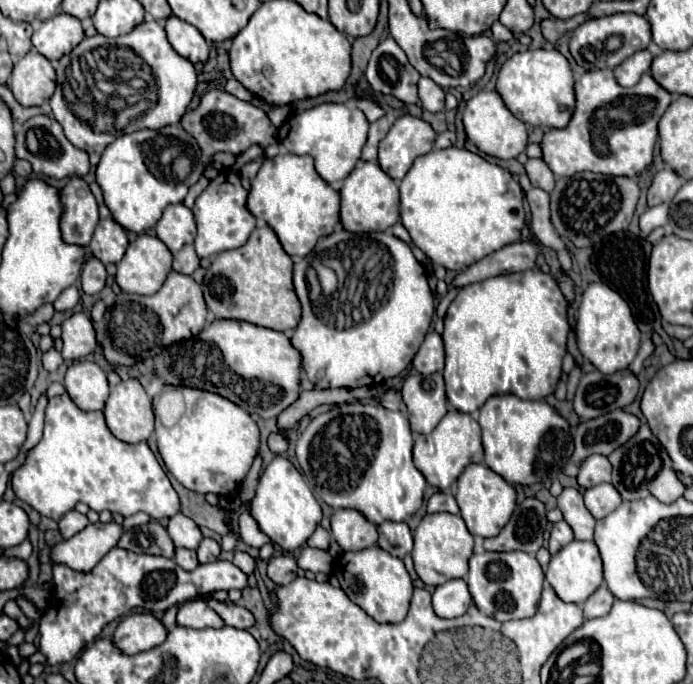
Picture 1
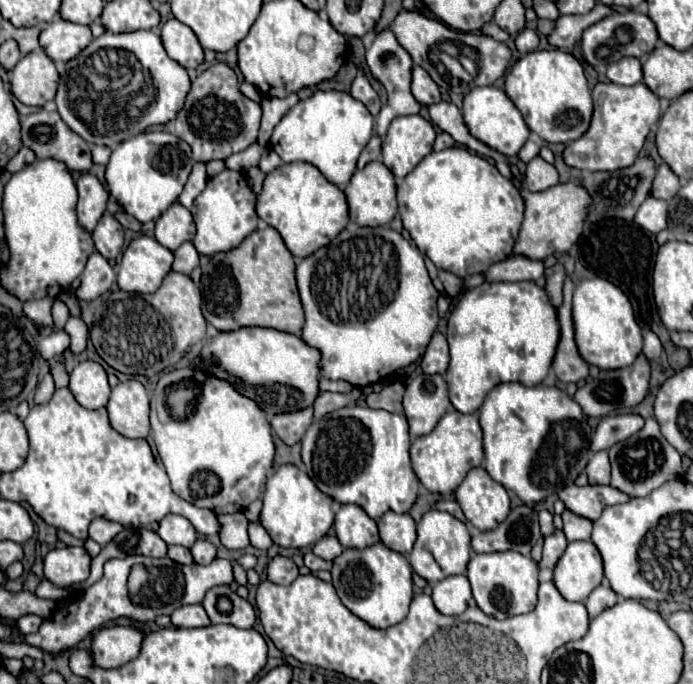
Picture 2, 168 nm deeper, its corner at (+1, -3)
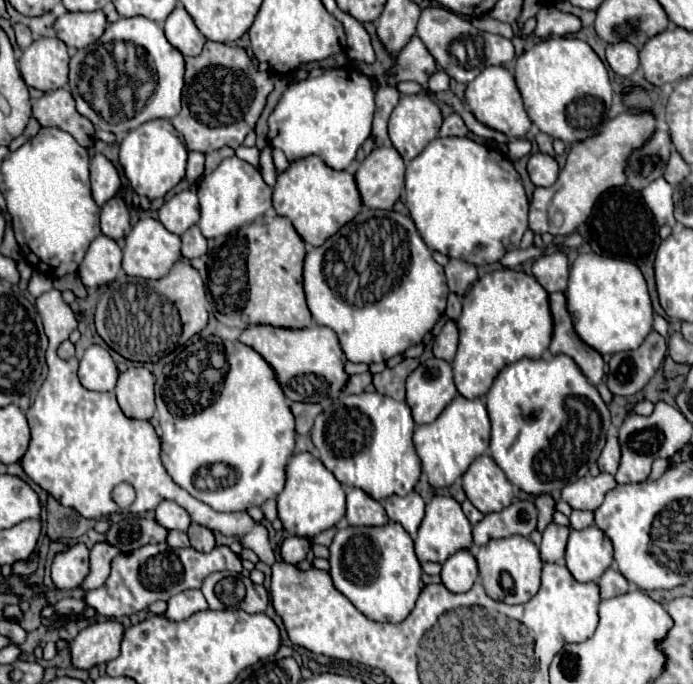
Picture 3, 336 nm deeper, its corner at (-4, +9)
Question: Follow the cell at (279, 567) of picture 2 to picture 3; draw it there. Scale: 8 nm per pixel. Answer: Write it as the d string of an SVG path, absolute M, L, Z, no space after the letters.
M290 536L290 538L284 540L284 544L282 544L280 550L282 550L284 562L288 562L288 564L298 564L298 562L302 562L302 560L306 558L306 554L308 554L310 548L312 548L312 544L310 544L308 538Z

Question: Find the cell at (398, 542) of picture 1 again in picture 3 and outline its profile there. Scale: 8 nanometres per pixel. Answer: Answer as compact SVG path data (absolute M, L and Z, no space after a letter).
M410 492L408 496L388 496L382 500L386 514L392 522L404 526L404 530L414 538L418 526L424 518L424 500L418 492Z

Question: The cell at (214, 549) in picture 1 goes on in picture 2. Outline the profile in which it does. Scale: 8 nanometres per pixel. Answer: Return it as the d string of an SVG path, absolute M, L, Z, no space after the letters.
M197 538L197 542L191 546L191 554L193 554L193 560L197 564L211 564L215 560L217 550L215 550L215 546L209 540Z

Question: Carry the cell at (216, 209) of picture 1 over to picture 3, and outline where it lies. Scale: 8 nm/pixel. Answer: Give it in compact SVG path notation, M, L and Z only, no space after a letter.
M232 156L224 158L212 174L204 176L204 180L198 184L198 200L202 212L198 226L206 238L216 238L262 216L272 206L272 188L262 180L256 166Z

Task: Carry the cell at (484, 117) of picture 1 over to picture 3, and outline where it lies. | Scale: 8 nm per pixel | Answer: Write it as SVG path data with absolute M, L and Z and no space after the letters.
M488 66L472 82L468 82L466 104L478 122L486 124L492 130L506 134L508 138L524 138L532 126L526 110L522 106L522 96L516 88L514 74L510 70L506 70L504 66Z

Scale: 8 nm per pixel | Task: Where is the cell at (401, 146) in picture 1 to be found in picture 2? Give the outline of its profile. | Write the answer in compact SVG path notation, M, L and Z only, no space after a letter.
M397 116L383 138L383 164L395 178L405 178L431 150L435 128L423 116Z

